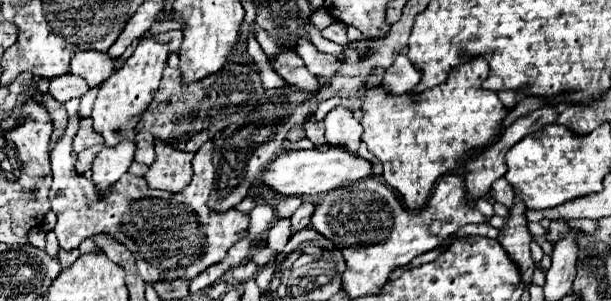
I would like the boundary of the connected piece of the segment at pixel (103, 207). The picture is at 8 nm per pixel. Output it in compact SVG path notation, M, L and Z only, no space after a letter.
M79 115L69 117L67 131L57 141L51 151L51 169L53 169L53 185L49 191L51 209L57 215L55 235L59 239L61 249L69 251L79 247L79 243L97 233L109 233L133 253L137 261L139 275L145 283L153 285L157 281L191 281L195 275L201 275L207 267L219 263L231 245L235 245L241 237L241 231L249 227L249 213L241 213L239 209L223 211L223 215L215 215L207 207L211 182L215 179L213 151L215 139L205 141L199 151L193 155L193 181L179 193L159 191L147 187L145 177L137 177L125 173L115 187L103 199L95 195L95 183L85 179L75 171L75 153L71 149L71 139L77 133Z

